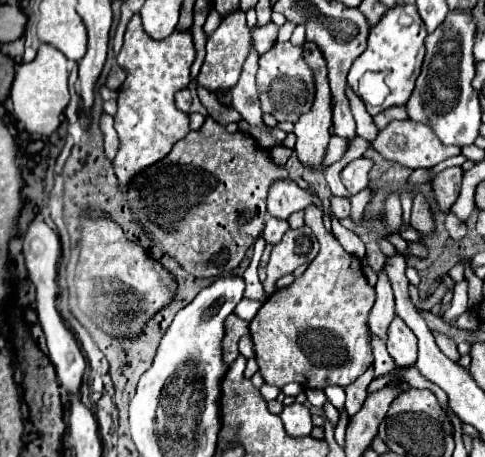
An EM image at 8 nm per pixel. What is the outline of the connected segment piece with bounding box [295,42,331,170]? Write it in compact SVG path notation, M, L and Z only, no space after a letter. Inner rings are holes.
M305 42L305 56L307 56L307 64L311 64L311 70L315 72L315 84L317 84L317 94L315 94L315 104L311 108L311 112L303 114L299 118L299 122L295 124L295 136L297 136L297 144L295 144L295 152L297 158L317 170L323 166L323 156L329 144L329 128L331 128L331 92L329 92L329 80L327 80L327 64L323 60L323 54L319 52L319 48L315 48L311 42Z

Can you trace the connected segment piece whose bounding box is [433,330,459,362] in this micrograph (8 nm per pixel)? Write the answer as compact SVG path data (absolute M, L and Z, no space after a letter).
M433 330L433 336L435 336L435 344L443 350L443 354L449 356L453 362L457 362L457 360L459 360L459 352L457 352L455 342L453 342L449 336L445 336L445 334L437 332L437 330Z

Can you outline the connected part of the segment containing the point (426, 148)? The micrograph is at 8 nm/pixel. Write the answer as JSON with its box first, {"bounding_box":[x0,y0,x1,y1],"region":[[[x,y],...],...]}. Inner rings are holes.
{"bounding_box":[371,120,461,168],"region":[[[403,120],[403,122],[391,122],[385,130],[381,130],[377,134],[377,138],[371,142],[371,146],[387,160],[397,162],[405,168],[433,168],[439,162],[461,154],[461,148],[457,146],[445,146],[441,144],[441,140],[435,136],[435,132],[431,130],[429,124],[421,124],[421,122],[413,122],[413,120]]]}

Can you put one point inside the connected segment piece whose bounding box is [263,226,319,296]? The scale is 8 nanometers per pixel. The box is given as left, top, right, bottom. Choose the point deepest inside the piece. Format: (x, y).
(297, 247)

